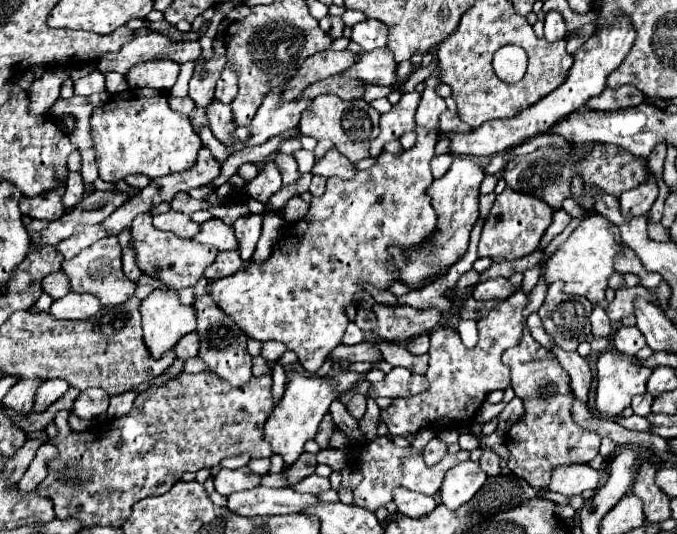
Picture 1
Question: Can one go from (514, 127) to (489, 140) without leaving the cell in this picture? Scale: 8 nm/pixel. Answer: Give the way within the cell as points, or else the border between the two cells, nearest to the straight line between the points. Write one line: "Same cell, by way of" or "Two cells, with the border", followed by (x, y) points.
Same cell, by way of (501, 132)

